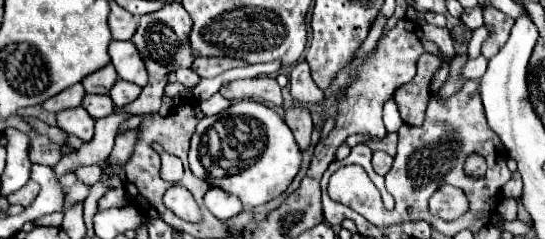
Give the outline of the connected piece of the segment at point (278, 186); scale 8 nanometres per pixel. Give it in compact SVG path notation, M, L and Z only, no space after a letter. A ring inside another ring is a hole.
M259 101L233 103L229 109L219 113L217 119L225 125L225 131L229 135L229 145L237 149L239 159L231 161L231 167L225 171L223 177L217 177L211 171L205 171L201 161L195 161L195 155L189 157L189 161L195 163L189 167L197 177L201 177L213 185L213 189L209 189L203 199L205 207L217 219L227 221L231 217L237 217L243 211L243 207L253 209L257 205L263 205L263 203L279 197L291 185L295 175L299 173L303 157L301 157L301 151L293 139L291 129L283 123L281 115L277 115L273 109L265 107ZM217 187L221 187L221 189L217 189Z

